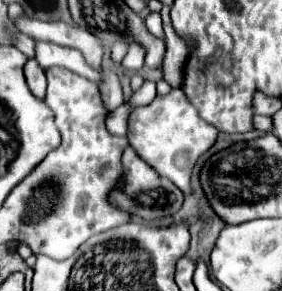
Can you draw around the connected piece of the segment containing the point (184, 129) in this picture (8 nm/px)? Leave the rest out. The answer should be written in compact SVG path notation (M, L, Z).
M172 89L166 97L156 97L146 107L136 107L128 119L128 141L134 151L146 161L156 167L166 179L184 191L184 195L192 195L192 169L200 155L204 155L218 137L218 129L198 117L192 103L184 99L180 89Z

